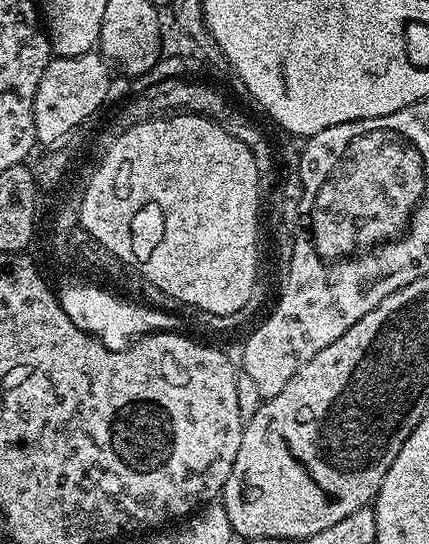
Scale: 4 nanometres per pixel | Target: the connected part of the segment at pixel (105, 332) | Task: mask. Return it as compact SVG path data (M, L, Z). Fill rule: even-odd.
M74 286L60 290L58 295L68 318L81 330L101 339L110 350L125 350L130 344L127 336L139 338L145 333L165 332L176 323L162 309L136 303L123 295L116 296L98 286Z

